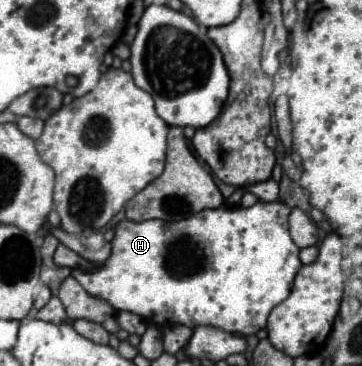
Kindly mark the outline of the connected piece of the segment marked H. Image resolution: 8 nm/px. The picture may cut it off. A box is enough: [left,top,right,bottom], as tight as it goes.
[72,201,300,335]

